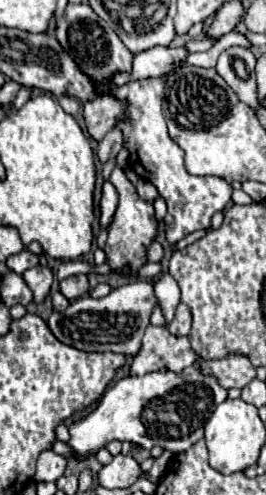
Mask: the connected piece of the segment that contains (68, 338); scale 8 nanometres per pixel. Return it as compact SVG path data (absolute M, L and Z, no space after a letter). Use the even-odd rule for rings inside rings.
M132 281L118 289L112 289L110 295L102 299L94 299L90 295L80 297L70 303L64 313L52 313L48 319L48 327L56 335L58 341L76 347L80 351L112 351L132 357L140 349L142 335L150 325L150 313L158 305L154 295L154 287L150 281Z

